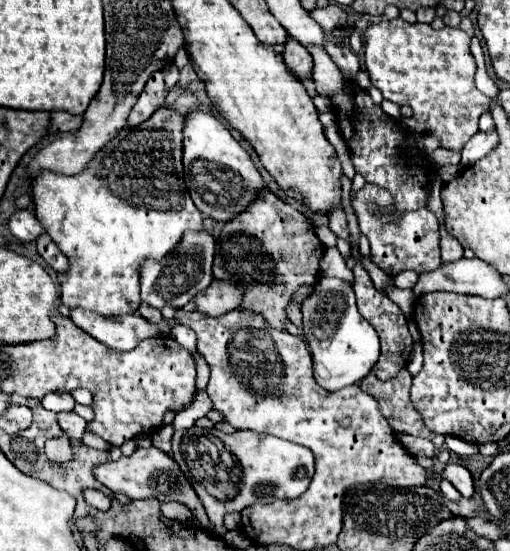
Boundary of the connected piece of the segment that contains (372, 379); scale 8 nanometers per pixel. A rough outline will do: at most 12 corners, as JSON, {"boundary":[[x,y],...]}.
{"boundary":[[372,373],[362,389],[378,399],[394,431],[428,437],[442,449],[446,437],[424,427],[410,403],[412,375],[388,381]]}

